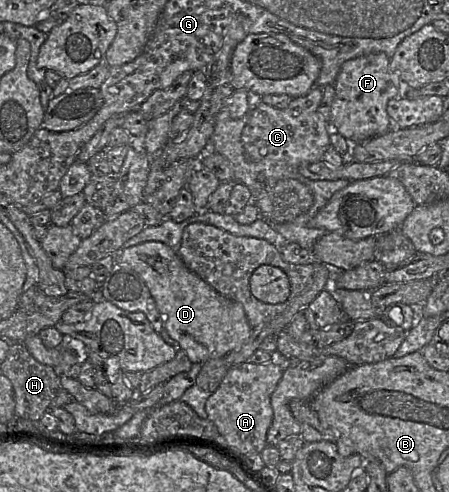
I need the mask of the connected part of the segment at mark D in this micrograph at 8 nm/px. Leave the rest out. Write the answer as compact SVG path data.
M147 241L128 248L123 248L114 255L115 262L128 264L143 280L158 311L164 319L164 330L176 340L192 362L204 363L207 360L225 357L230 352L239 350L249 339L252 328L248 322L243 305L226 298L197 274L189 270L170 246L158 241Z

